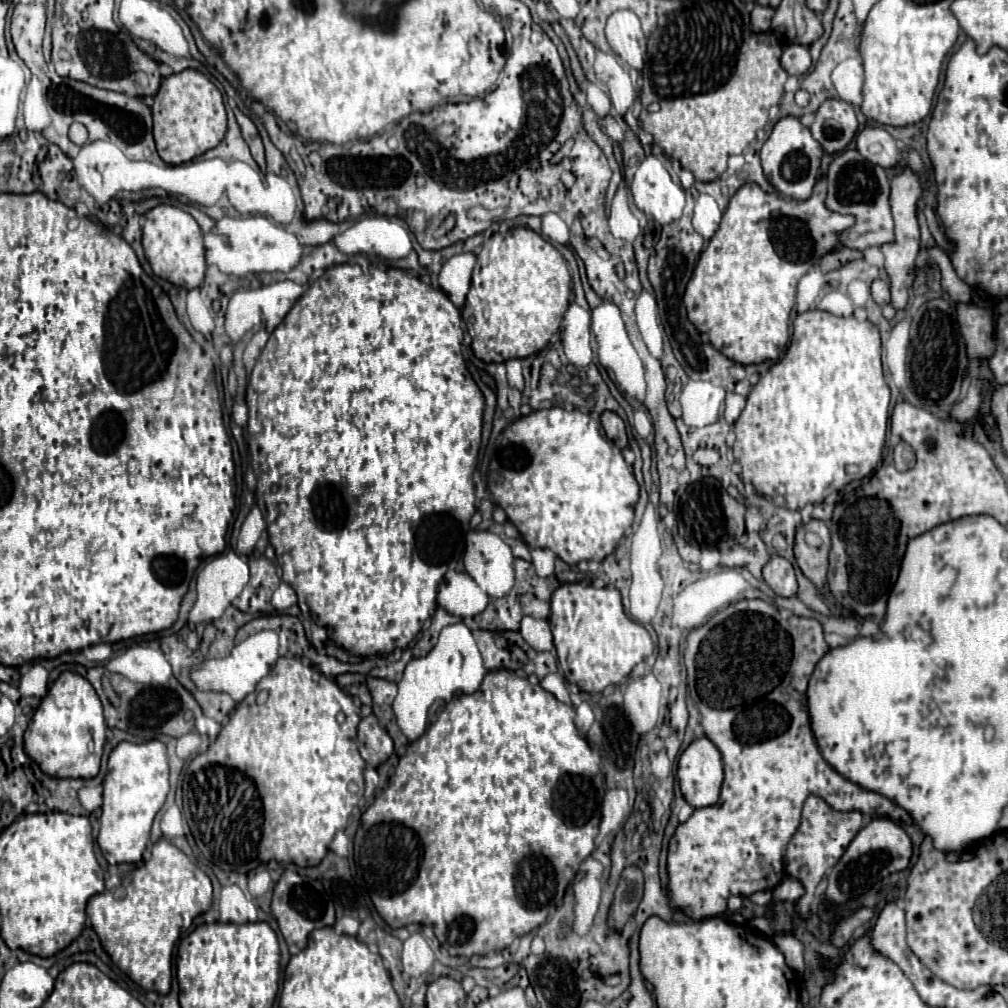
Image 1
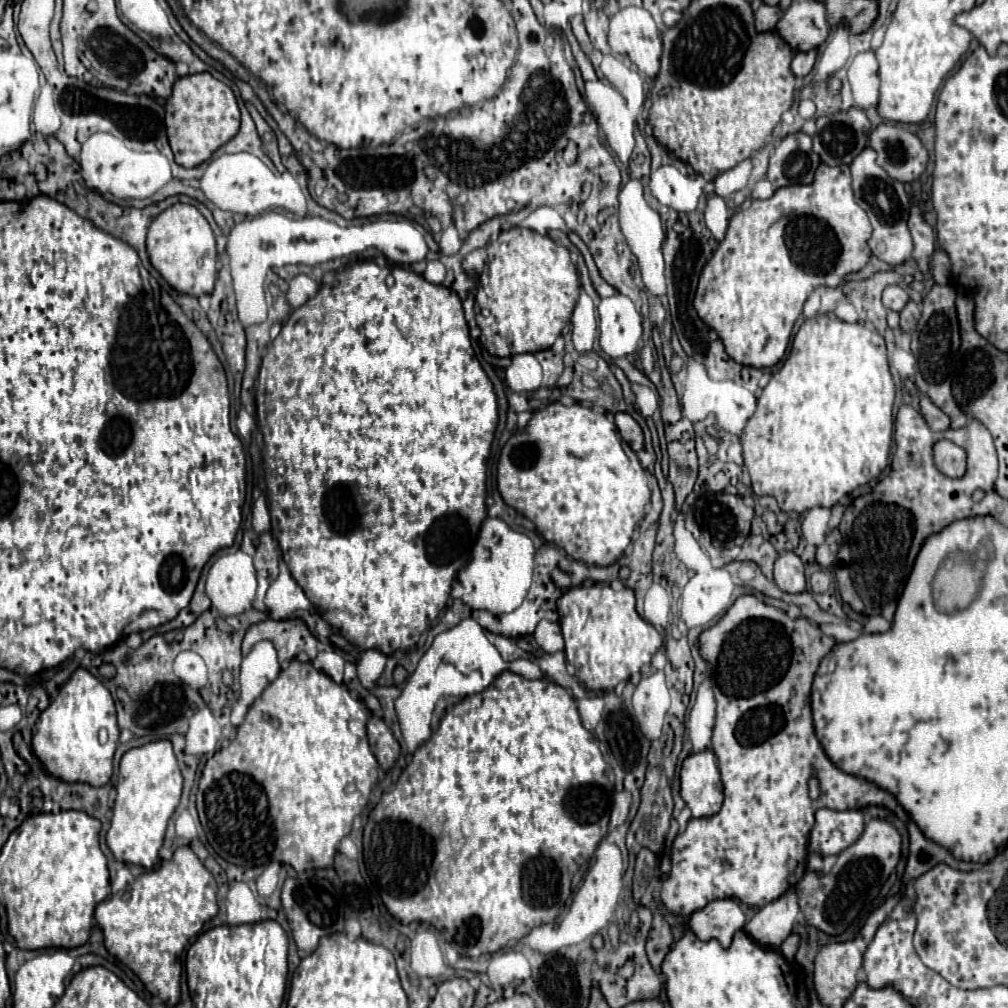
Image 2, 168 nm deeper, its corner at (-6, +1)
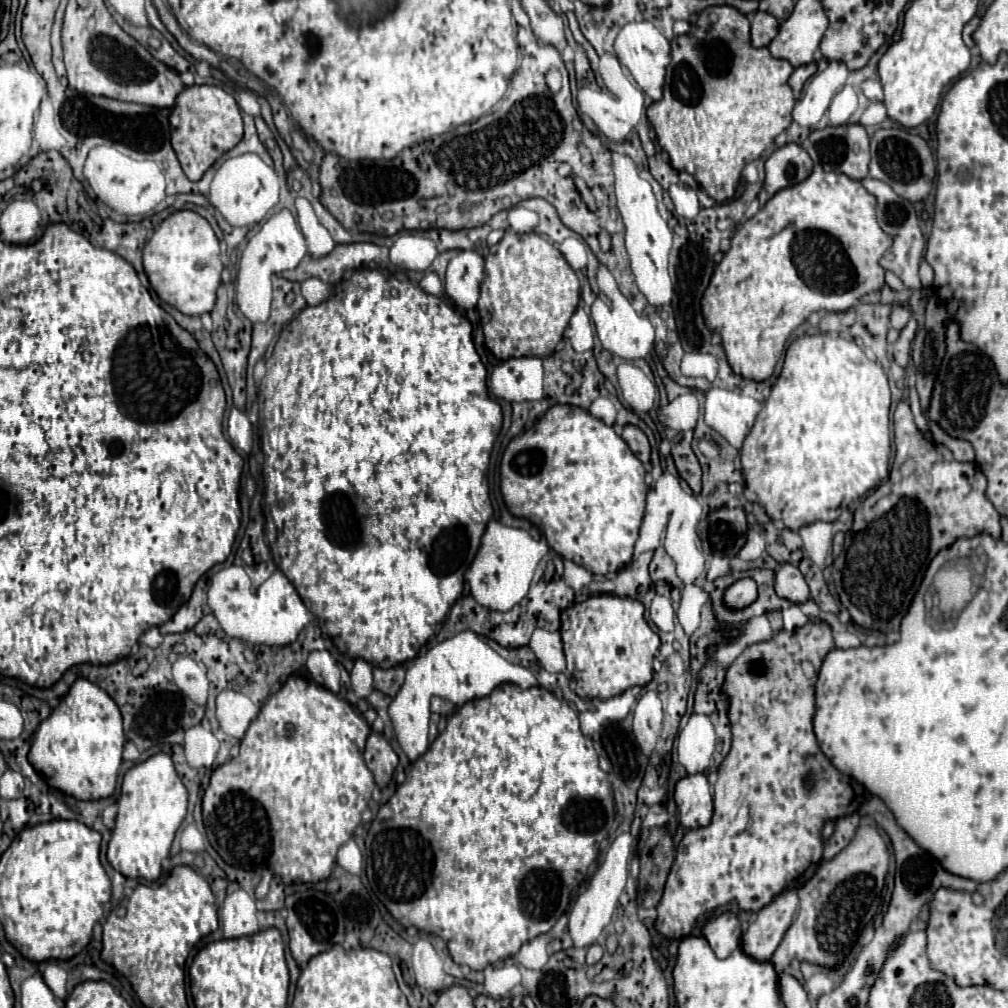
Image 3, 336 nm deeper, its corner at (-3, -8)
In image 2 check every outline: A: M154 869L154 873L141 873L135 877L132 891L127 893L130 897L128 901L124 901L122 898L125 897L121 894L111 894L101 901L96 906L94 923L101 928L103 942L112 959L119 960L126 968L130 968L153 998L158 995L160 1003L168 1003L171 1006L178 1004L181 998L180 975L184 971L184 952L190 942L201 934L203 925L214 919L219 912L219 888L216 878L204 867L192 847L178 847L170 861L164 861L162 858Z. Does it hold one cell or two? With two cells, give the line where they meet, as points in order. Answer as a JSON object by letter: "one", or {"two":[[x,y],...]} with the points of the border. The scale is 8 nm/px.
{"A":"one"}

